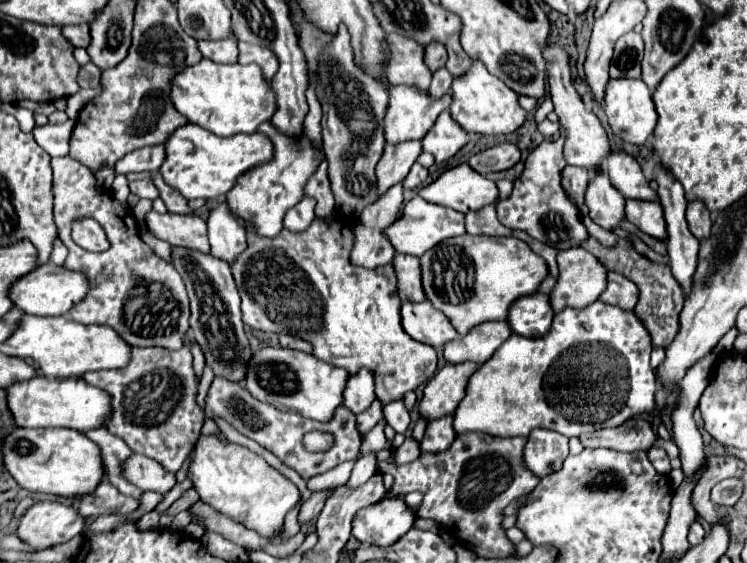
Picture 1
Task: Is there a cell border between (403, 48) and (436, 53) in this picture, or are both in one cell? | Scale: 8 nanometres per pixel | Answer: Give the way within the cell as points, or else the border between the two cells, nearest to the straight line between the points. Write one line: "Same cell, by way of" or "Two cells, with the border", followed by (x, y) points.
Two cells, with the border (426, 46), (425, 59), (427, 65), (431, 68), (431, 71), (433, 72)

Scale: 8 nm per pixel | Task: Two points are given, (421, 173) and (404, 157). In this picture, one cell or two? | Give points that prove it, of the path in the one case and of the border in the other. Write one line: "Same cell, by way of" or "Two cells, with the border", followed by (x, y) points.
Two cells, with the border (402, 183), (405, 180), (405, 177), (407, 177), (408, 172), (411, 170), (411, 167), (417, 162)

